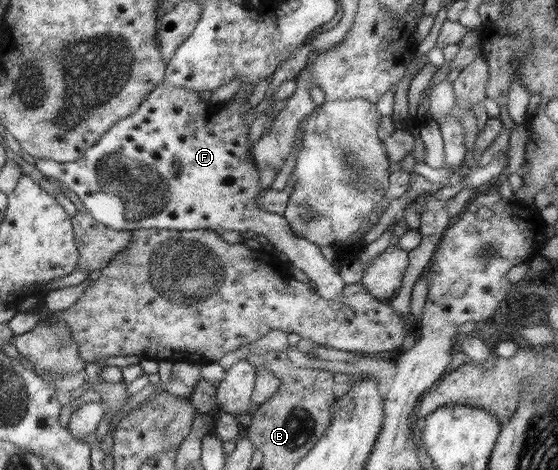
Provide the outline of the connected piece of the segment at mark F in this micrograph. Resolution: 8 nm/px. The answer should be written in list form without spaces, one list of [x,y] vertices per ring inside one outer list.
[[[160,84],[148,93],[134,113],[114,123],[77,160],[56,163],[44,158],[34,158],[33,166],[44,178],[54,179],[72,190],[94,220],[114,230],[132,231],[144,227],[177,232],[194,229],[217,232],[249,230],[262,234],[270,243],[269,249],[277,249],[286,256],[286,262],[295,274],[314,282],[314,290],[322,299],[328,301],[334,309],[344,309],[346,304],[340,291],[346,284],[334,271],[332,263],[322,256],[319,247],[296,236],[288,221],[281,218],[281,215],[260,210],[256,206],[256,197],[264,193],[266,188],[260,186],[257,168],[252,159],[252,147],[249,147],[248,124],[242,122],[243,110],[251,110],[247,101],[248,94],[241,93],[242,97],[229,108],[225,106],[227,104],[200,102],[200,94],[188,88],[170,88]]]

